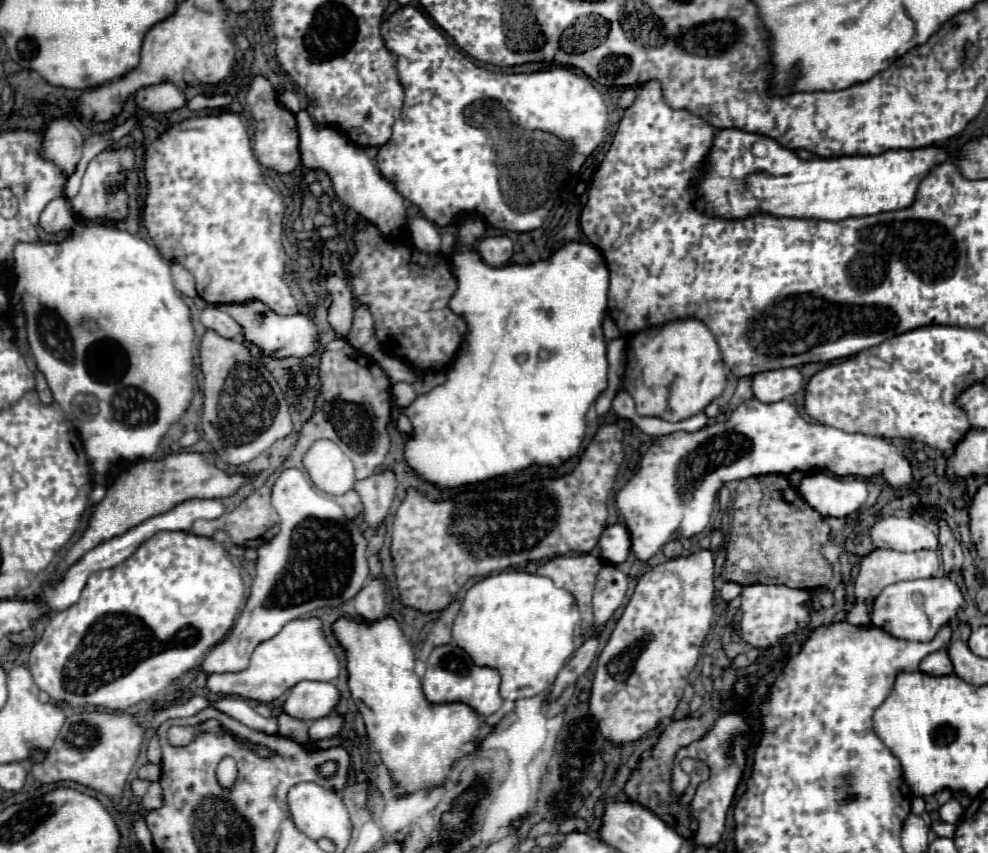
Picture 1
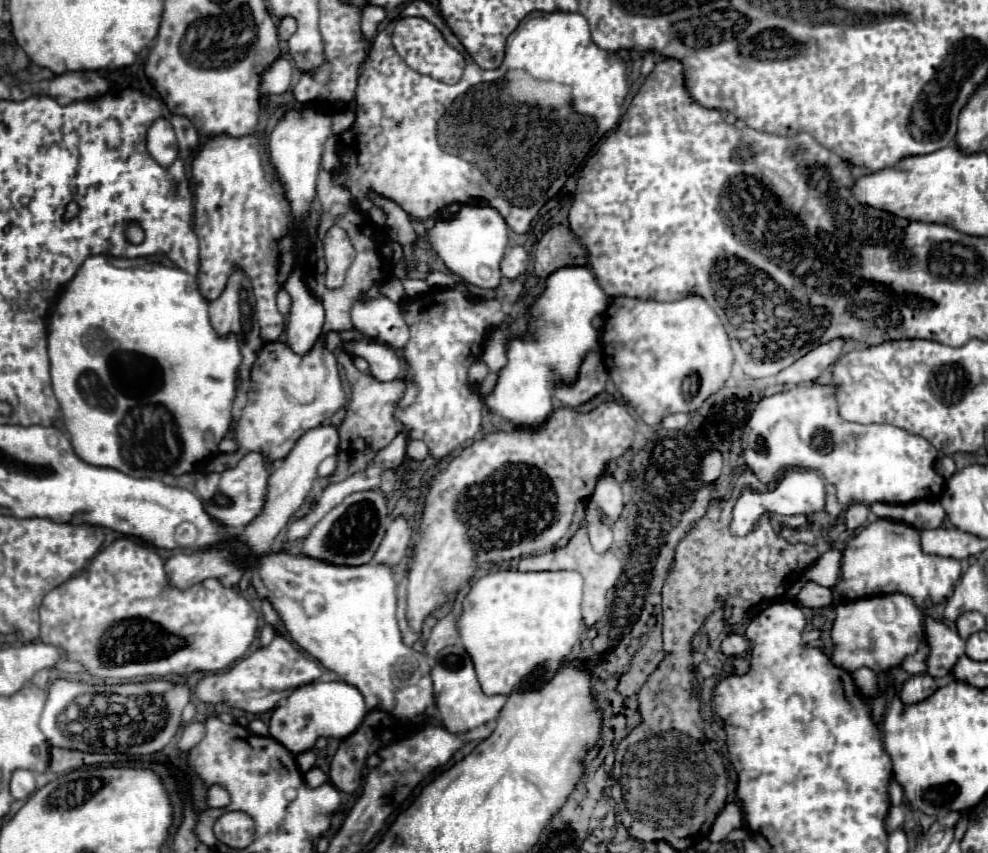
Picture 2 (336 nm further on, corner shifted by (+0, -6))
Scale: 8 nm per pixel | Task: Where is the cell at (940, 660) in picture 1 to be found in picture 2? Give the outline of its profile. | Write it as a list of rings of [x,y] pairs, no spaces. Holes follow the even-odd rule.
[[[916,674],[916,676],[912,676],[910,680],[904,682],[902,692],[900,692],[900,700],[904,704],[916,704],[916,702],[926,700],[936,688],[938,686],[936,686],[936,682],[934,682],[932,676],[928,676],[928,674]]]

